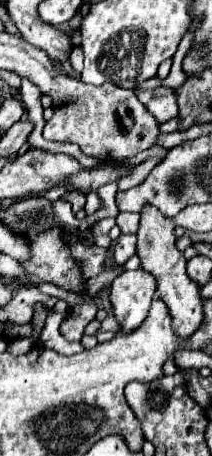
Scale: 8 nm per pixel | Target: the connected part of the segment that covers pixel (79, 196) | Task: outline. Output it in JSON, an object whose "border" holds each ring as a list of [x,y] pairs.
{"border":[[[68,193],[68,195],[62,197],[62,201],[70,201],[70,205],[72,205],[72,213],[76,215],[80,209],[84,209],[86,195],[84,195],[84,193]]]}

